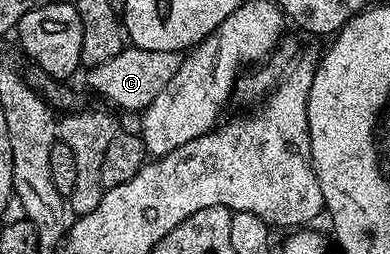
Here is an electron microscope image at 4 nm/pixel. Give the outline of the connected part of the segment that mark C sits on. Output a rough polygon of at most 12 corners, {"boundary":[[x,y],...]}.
{"boundary":[[123,47],[86,84],[141,113],[172,82],[182,52]]}

